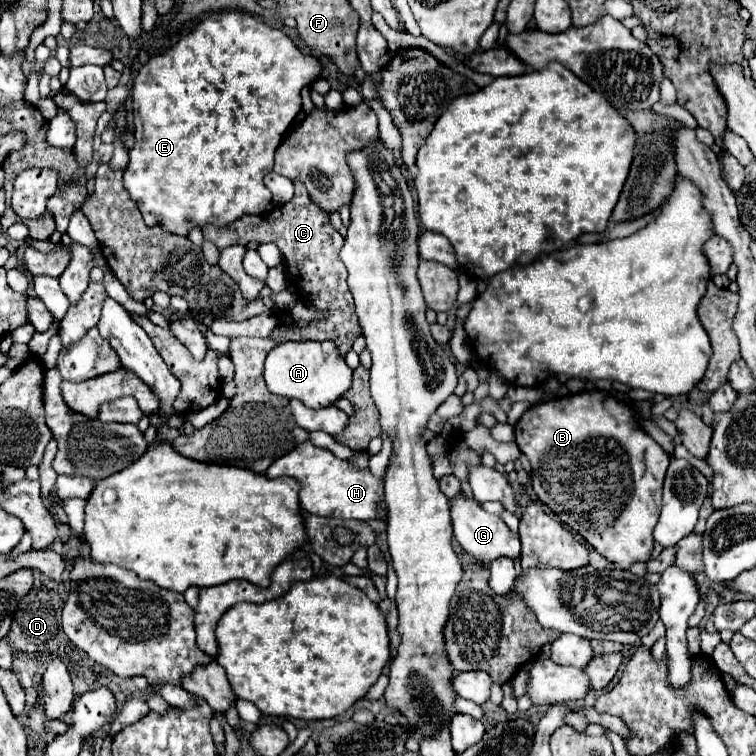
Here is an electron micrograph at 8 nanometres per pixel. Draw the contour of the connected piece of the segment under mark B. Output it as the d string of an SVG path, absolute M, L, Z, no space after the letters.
M600 389L580 391L580 393L564 395L560 399L550 399L550 401L532 405L520 417L520 421L514 425L514 431L516 431L516 445L520 447L520 451L532 463L532 473L530 475L532 475L532 489L534 489L534 493L538 495L538 499L544 505L548 505L562 519L562 523L566 523L568 527L572 527L574 531L578 531L602 557L606 557L608 561L612 561L620 569L630 569L638 561L648 563L648 559L652 555L652 549L654 549L652 531L654 531L654 525L656 525L658 515L660 515L660 509L662 509L662 483L664 483L664 475L666 475L666 469L668 469L668 463L670 463L670 455L648 433L642 431L640 423L636 421L636 411L628 403L618 401L616 397L612 397L610 393L600 391Z

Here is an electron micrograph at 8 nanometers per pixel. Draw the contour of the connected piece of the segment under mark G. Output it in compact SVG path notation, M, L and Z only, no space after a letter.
M462 493L450 503L450 511L452 511L452 527L454 527L454 537L458 539L458 543L462 545L462 549L476 557L478 561L484 563L492 563L498 557L510 557L510 559L518 559L520 557L520 539L516 533L512 533L506 523L498 517L498 515L490 515L482 509L482 505L478 505L474 499L464 497Z

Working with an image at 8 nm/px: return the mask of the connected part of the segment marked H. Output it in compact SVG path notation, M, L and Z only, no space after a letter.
M312 441L300 443L296 449L274 461L268 471L268 477L294 477L300 481L300 505L304 511L312 515L322 515L322 517L342 517L342 519L364 519L364 521L374 521L380 519L378 507L382 505L386 511L384 503L384 475L376 477L372 475L370 469L358 469L350 461L338 459L332 451L316 447Z

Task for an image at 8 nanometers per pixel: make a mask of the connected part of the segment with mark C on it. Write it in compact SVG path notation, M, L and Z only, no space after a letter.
M294 179L294 187L296 187L294 199L290 199L284 205L276 205L270 213L244 215L244 217L236 219L234 223L228 223L226 227L206 225L202 229L202 233L204 233L204 239L212 241L218 249L224 249L230 245L246 247L250 241L276 243L280 247L280 251L284 253L284 265L288 271L290 285L302 295L304 301L312 303L320 311L328 311L328 317L316 319L308 327L296 327L296 329L278 327L272 333L272 337L278 343L288 341L288 339L296 339L296 341L332 339L338 345L340 355L346 355L352 349L354 339L360 335L360 327L358 327L358 319L354 313L354 299L346 285L346 267L338 259L338 251L340 251L344 239L330 225L330 217L326 217L326 213L312 203L306 187L298 179Z

